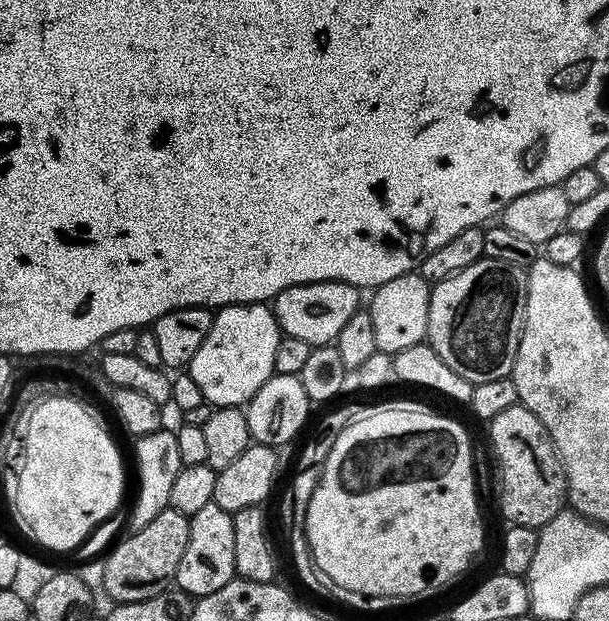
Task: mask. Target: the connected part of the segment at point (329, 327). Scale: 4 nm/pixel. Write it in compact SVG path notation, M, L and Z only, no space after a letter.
M310 282L293 288L285 288L273 299L275 319L286 336L297 336L312 348L334 343L335 337L345 328L349 316L360 309L360 291L348 282Z

